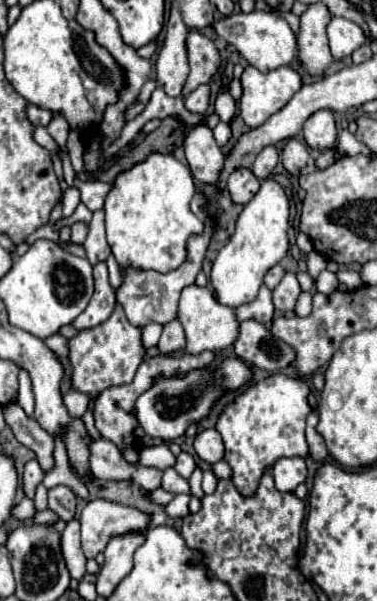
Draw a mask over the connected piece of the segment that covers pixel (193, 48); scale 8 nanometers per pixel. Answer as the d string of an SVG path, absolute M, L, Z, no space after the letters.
M189 30L187 34L187 52L189 52L191 72L183 88L183 96L189 96L197 86L207 84L221 64L219 50L213 44L213 40L209 40L197 30Z

